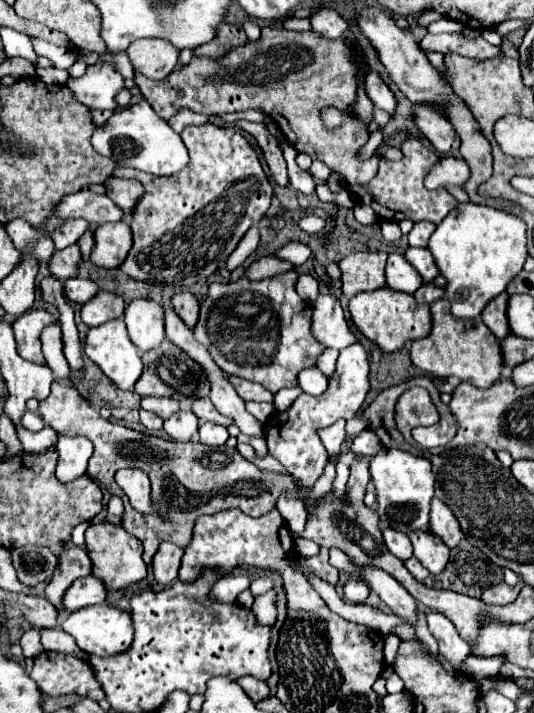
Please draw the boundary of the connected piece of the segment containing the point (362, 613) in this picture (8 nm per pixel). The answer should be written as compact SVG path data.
M304 570L304 574L310 578L310 582L314 584L316 592L324 598L324 602L330 606L330 610L336 612L336 614L340 614L342 618L346 618L346 620L350 620L350 622L356 622L356 624L364 624L364 626L368 626L368 628L374 628L374 630L378 630L382 636L390 636L394 626L406 624L400 616L396 618L394 614L384 614L384 612L380 612L378 608L372 608L372 606L368 606L368 604L360 604L360 606L350 604L350 602L342 600L342 598L336 594L336 590L334 590L332 584L318 580L312 572L306 572L306 570Z

